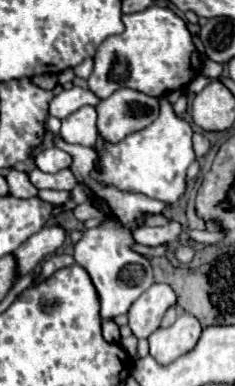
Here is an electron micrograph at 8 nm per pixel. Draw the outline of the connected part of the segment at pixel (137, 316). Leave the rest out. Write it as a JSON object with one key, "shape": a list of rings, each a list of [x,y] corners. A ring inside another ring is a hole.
{"shape":[[[152,284],[128,310],[128,326],[136,338],[148,338],[162,322],[166,310],[176,306],[176,294],[168,284]]]}

